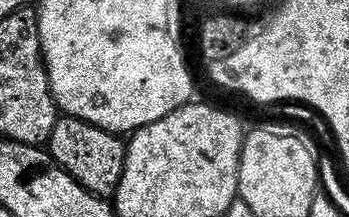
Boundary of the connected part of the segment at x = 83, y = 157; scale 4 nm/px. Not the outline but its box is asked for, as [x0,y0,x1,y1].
[46,116,126,192]

